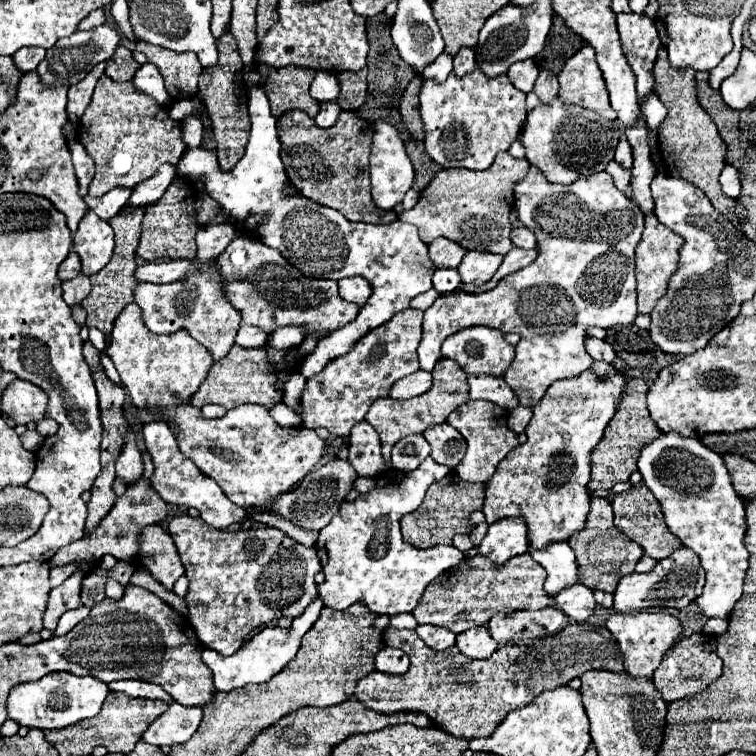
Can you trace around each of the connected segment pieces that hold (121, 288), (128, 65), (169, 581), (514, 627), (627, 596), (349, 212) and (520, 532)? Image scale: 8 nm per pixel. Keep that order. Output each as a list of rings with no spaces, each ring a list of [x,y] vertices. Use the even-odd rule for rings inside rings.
[[[121,211],[119,215],[115,215],[113,219],[109,219],[109,225],[115,231],[115,253],[113,253],[113,259],[109,261],[109,265],[101,269],[101,273],[91,275],[93,291],[81,303],[85,307],[85,311],[87,311],[87,327],[89,329],[97,327],[107,337],[113,331],[113,323],[115,323],[117,315],[133,301],[133,289],[137,287],[137,281],[133,279],[135,269],[137,269],[135,249],[137,249],[137,243],[139,243],[141,219],[143,219],[143,211]]]
[[[119,47],[113,55],[113,59],[107,61],[107,69],[105,69],[105,75],[109,75],[111,79],[115,81],[131,81],[135,71],[139,69],[141,65],[133,59],[133,53],[127,49],[127,47]]]
[[[159,525],[145,527],[145,533],[141,533],[141,551],[135,565],[147,567],[149,573],[167,589],[173,589],[175,581],[185,573],[171,535]]]
[[[557,607],[539,611],[515,611],[511,615],[493,615],[487,629],[499,645],[531,645],[541,637],[557,635],[567,617]]]
[[[681,547],[673,555],[669,555],[669,559],[659,561],[649,573],[625,575],[613,593],[615,611],[631,613],[631,611],[641,611],[641,609],[649,609],[649,607],[685,609],[689,603],[693,603],[701,595],[703,585],[705,585],[705,571],[703,571],[695,551]]]
[[[289,111],[277,119],[277,131],[287,177],[295,187],[301,187],[305,197],[337,209],[349,221],[393,223],[397,219],[395,213],[379,211],[369,193],[369,149],[373,137],[371,123],[355,117],[351,111],[341,111],[335,127],[321,129],[303,111]]]
[[[507,517],[489,525],[489,531],[479,545],[479,553],[493,559],[495,563],[505,563],[515,555],[529,549],[527,523],[523,517]]]

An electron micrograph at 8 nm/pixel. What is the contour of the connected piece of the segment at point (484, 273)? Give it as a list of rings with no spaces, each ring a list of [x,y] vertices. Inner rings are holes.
[[[467,251],[461,265],[457,267],[463,283],[471,285],[483,285],[487,283],[495,271],[499,269],[503,261],[503,255],[497,253],[481,253],[481,251]]]

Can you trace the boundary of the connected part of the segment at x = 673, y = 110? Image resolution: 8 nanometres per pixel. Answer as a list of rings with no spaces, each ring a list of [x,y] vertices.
[[[665,45],[659,47],[657,63],[655,63],[655,79],[657,79],[657,97],[663,101],[663,105],[669,109],[669,119],[665,119],[661,127],[659,139],[659,155],[663,161],[663,169],[671,177],[681,177],[687,181],[693,181],[713,203],[721,215],[731,219],[745,217],[745,209],[737,199],[729,199],[723,195],[719,187],[719,175],[725,167],[725,143],[715,127],[715,123],[709,119],[709,115],[699,107],[697,95],[695,95],[695,71],[693,69],[675,69],[669,65],[667,49]]]

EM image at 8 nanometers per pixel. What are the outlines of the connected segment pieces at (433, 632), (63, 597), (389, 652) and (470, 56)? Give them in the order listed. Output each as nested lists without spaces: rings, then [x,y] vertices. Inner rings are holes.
[[[419,625],[415,631],[425,641],[425,645],[431,647],[431,649],[437,649],[439,651],[439,649],[447,649],[447,647],[453,647],[455,645],[455,633],[451,633],[445,627]]]
[[[75,571],[67,581],[63,581],[59,587],[51,589],[49,593],[49,607],[43,617],[43,627],[49,631],[55,631],[59,617],[69,611],[81,607],[81,579],[85,577],[85,571]]]
[[[383,647],[375,657],[375,669],[389,675],[403,675],[409,669],[409,657],[401,649]]]
[[[471,47],[459,49],[459,53],[453,57],[453,69],[459,77],[473,71],[475,69],[475,51]]]

